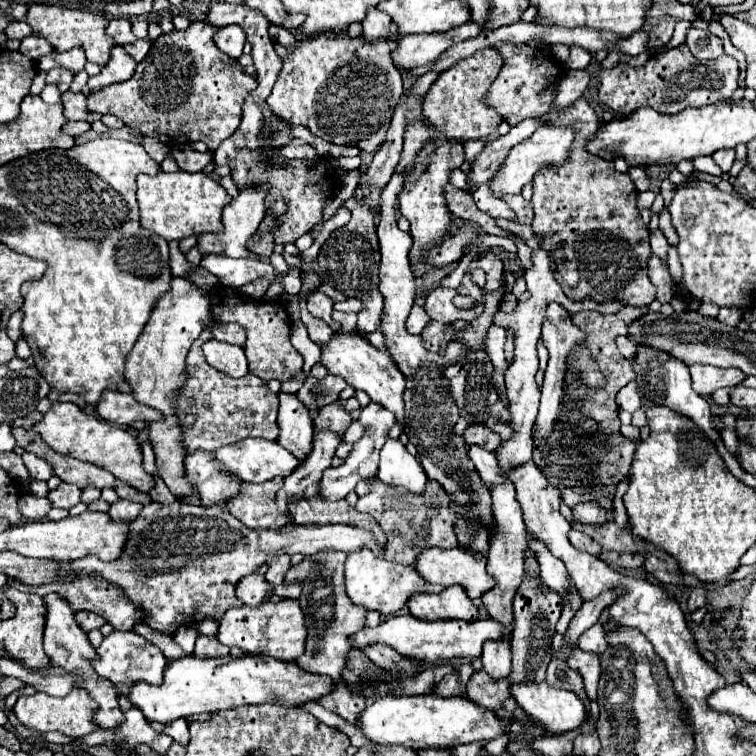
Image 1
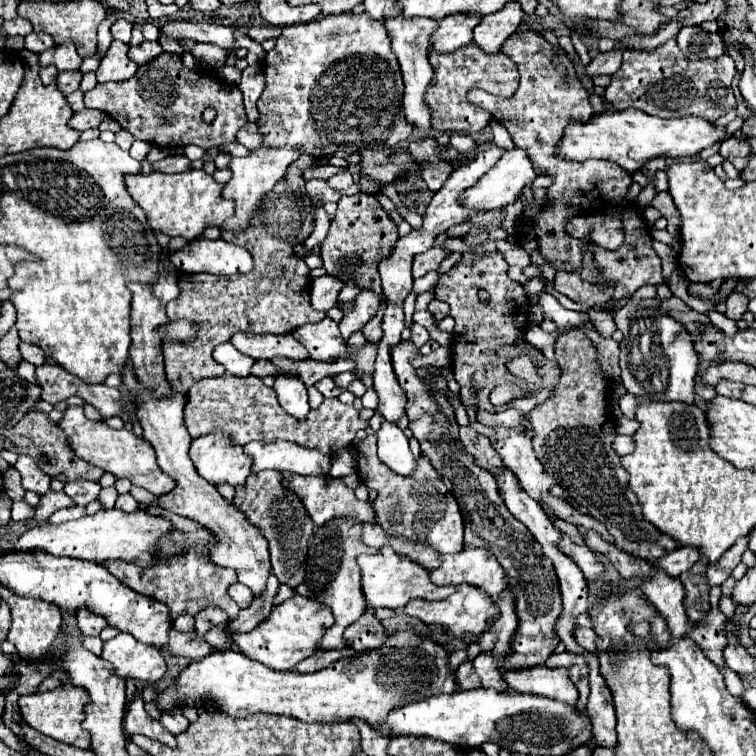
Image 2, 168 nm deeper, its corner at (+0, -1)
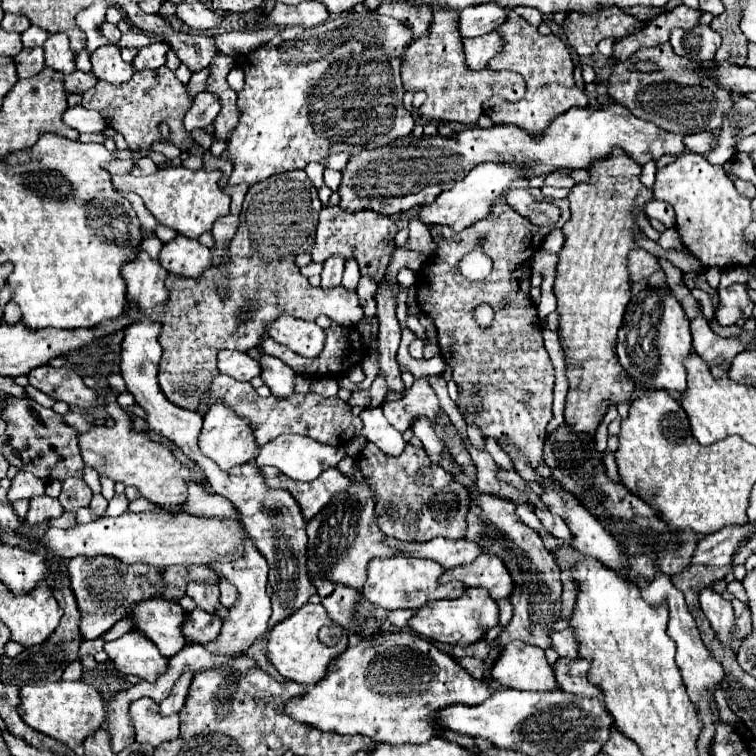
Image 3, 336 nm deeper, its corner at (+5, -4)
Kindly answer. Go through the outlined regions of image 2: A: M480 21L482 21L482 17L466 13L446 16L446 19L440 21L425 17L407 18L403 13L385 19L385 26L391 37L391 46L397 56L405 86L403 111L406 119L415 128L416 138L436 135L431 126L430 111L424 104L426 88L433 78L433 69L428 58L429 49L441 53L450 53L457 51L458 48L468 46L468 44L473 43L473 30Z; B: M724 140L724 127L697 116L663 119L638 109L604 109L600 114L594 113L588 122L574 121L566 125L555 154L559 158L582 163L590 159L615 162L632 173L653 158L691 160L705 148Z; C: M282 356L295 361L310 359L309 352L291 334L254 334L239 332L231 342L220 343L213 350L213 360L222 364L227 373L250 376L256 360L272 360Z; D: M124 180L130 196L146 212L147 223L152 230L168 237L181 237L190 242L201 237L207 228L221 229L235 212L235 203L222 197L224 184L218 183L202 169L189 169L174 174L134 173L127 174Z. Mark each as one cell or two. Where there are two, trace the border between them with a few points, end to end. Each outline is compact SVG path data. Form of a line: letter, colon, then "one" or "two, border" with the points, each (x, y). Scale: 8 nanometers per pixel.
A: two, border (439, 21), (438, 26), (429, 38), (428, 44), (430, 47)
B: one
C: two, border (231, 342), (239, 351), (255, 360)
D: one

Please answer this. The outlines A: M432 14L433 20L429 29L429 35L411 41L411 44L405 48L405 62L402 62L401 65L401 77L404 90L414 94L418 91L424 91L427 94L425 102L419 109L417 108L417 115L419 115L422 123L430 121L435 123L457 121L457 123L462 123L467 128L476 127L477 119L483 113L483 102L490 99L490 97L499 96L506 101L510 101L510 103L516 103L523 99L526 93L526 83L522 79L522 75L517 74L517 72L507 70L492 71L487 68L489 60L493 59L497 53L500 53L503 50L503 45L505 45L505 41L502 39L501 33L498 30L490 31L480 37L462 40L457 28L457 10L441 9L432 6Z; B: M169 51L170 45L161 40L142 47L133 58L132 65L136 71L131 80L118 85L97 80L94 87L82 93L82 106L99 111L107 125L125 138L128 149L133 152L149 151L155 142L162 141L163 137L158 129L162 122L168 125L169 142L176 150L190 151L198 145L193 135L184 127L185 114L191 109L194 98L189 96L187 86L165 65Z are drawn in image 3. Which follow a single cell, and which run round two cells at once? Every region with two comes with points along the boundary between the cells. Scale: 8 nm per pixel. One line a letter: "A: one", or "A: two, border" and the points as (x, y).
A: two, border (462, 40), (466, 63), (472, 69), (486, 68)
B: two, border (164, 65), (162, 64), (156, 68), (136, 70)

